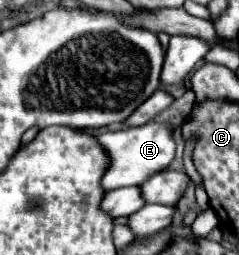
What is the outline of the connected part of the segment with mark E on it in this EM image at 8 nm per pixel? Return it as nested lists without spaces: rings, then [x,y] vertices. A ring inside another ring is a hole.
[[[158,123],[130,127],[130,129],[122,129],[114,133],[102,133],[98,135],[98,143],[104,147],[104,151],[110,157],[110,167],[102,179],[104,191],[144,183],[148,177],[152,177],[154,173],[170,165],[170,161],[174,159],[174,149],[176,149],[174,139],[172,139],[172,127],[158,125]]]

